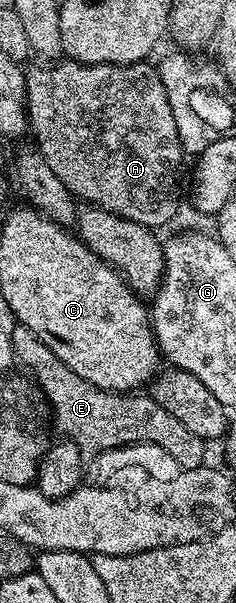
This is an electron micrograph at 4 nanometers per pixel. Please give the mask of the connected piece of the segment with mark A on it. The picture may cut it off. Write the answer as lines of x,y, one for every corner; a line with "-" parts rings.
63,58
51,62
46,67
29,68
26,71
26,110
32,131
38,134
37,148
41,151
44,161
52,168
52,173
64,181
75,200
86,205
104,209
113,215
124,217
128,221
136,221
151,229
159,229
165,223
173,224
180,210
178,204
178,178
182,175
182,151
184,145
176,129
176,117
172,117
172,105
168,105
168,93
164,93
164,81
160,81
160,73
153,62
143,61
128,65
108,65
107,63
77,63
75,59

